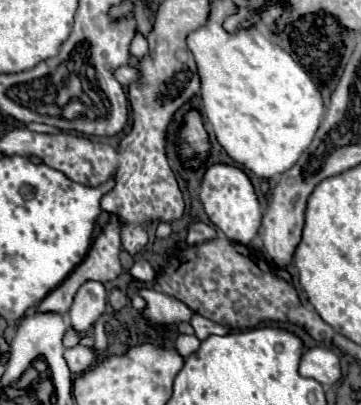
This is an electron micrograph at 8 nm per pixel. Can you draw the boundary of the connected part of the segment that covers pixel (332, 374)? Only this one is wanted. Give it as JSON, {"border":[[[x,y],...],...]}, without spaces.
{"border":[[[321,346],[303,352],[299,362],[299,374],[317,380],[321,386],[333,386],[341,378],[341,366],[335,352]]]}

